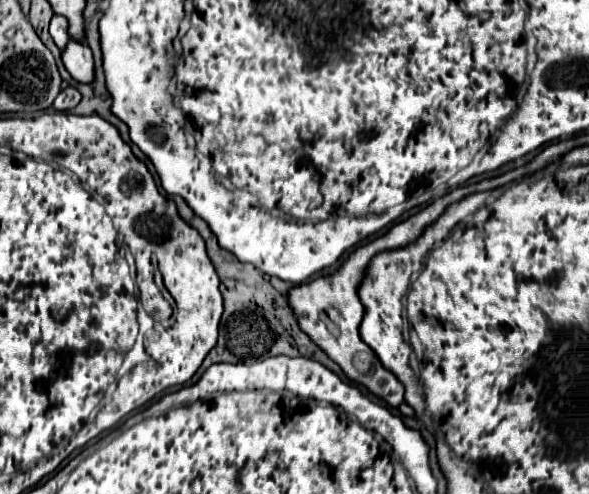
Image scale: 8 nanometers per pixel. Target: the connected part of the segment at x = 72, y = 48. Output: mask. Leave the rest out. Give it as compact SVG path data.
M69 41L67 49L63 51L63 65L77 83L93 83L95 67L93 67L91 49L87 43Z

